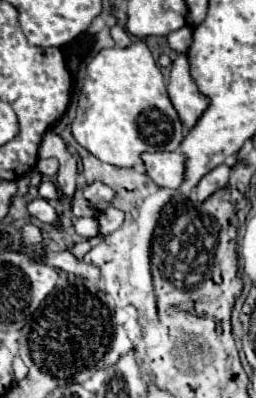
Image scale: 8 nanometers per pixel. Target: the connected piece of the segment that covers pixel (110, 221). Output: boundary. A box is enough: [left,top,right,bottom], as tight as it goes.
[97,206,124,234]

